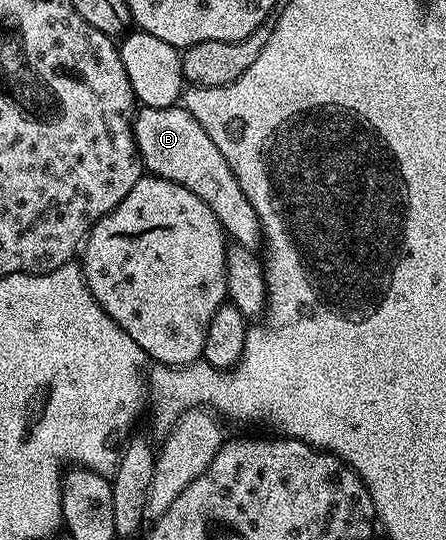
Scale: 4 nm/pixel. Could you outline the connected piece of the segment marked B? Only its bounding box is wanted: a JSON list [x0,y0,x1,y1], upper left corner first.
[132,104,263,250]

